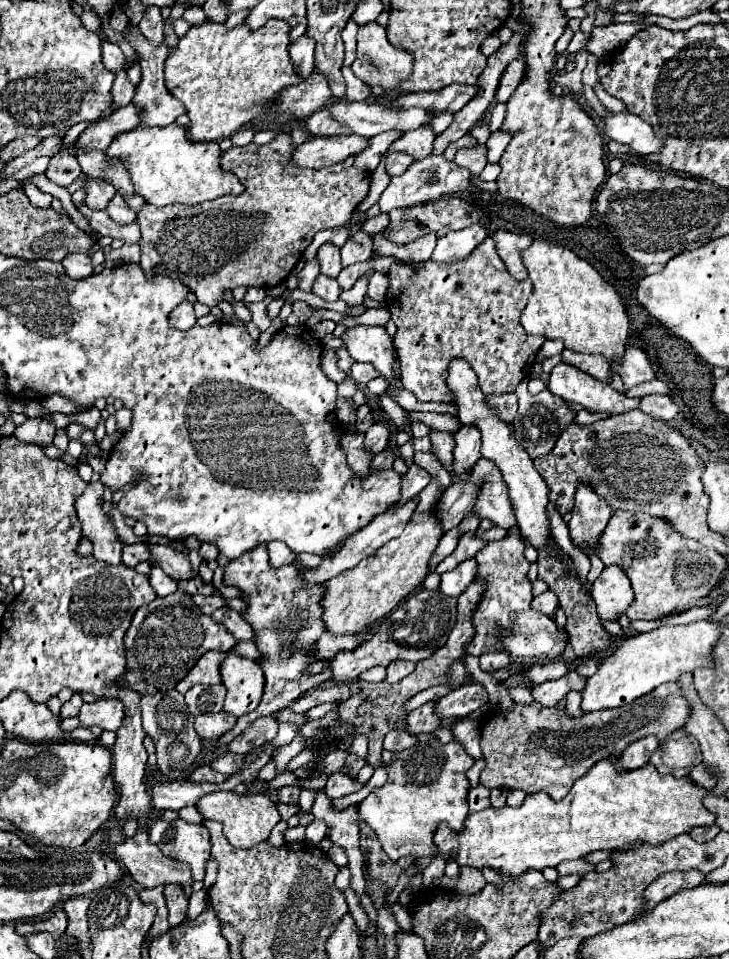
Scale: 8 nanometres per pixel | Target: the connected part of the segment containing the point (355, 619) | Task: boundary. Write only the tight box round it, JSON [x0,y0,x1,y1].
[323,477,443,633]

